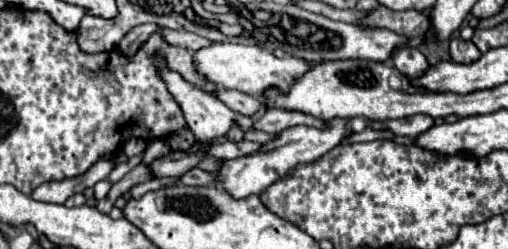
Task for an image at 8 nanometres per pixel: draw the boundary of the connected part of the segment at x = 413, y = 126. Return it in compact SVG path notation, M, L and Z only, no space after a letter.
M413 115L407 119L391 119L391 121L373 121L371 129L389 129L395 135L417 137L433 127L433 119L429 115Z

